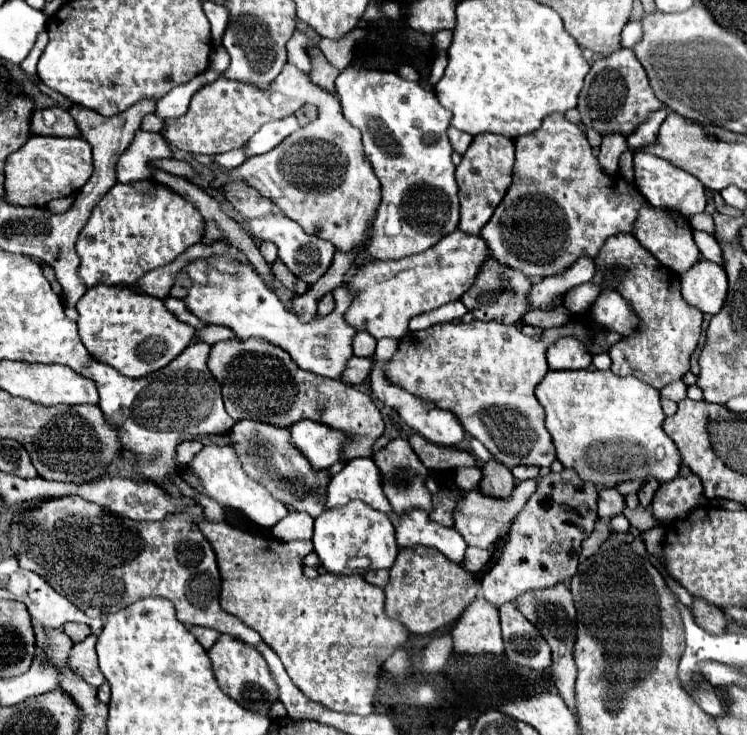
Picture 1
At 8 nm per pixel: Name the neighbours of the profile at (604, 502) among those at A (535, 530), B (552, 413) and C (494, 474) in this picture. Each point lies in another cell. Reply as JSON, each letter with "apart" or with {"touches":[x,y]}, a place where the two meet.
{"A":{"touches":[597,504]},"B":{"touches":[607,487]},"C":"apart"}

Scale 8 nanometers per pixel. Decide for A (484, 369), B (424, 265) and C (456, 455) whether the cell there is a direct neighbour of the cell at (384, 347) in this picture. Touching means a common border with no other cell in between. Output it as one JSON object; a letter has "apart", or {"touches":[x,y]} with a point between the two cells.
{"A":{"touches":[393,383]},"B":{"touches":[389,337]},"C":{"touches":[434,443]}}

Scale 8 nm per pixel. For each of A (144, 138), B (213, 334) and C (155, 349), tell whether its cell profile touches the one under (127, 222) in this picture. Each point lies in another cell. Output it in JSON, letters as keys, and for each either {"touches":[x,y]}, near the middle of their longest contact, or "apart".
{"A":{"touches":[133,181]},"B":"apart","C":{"touches":[110,285]}}

